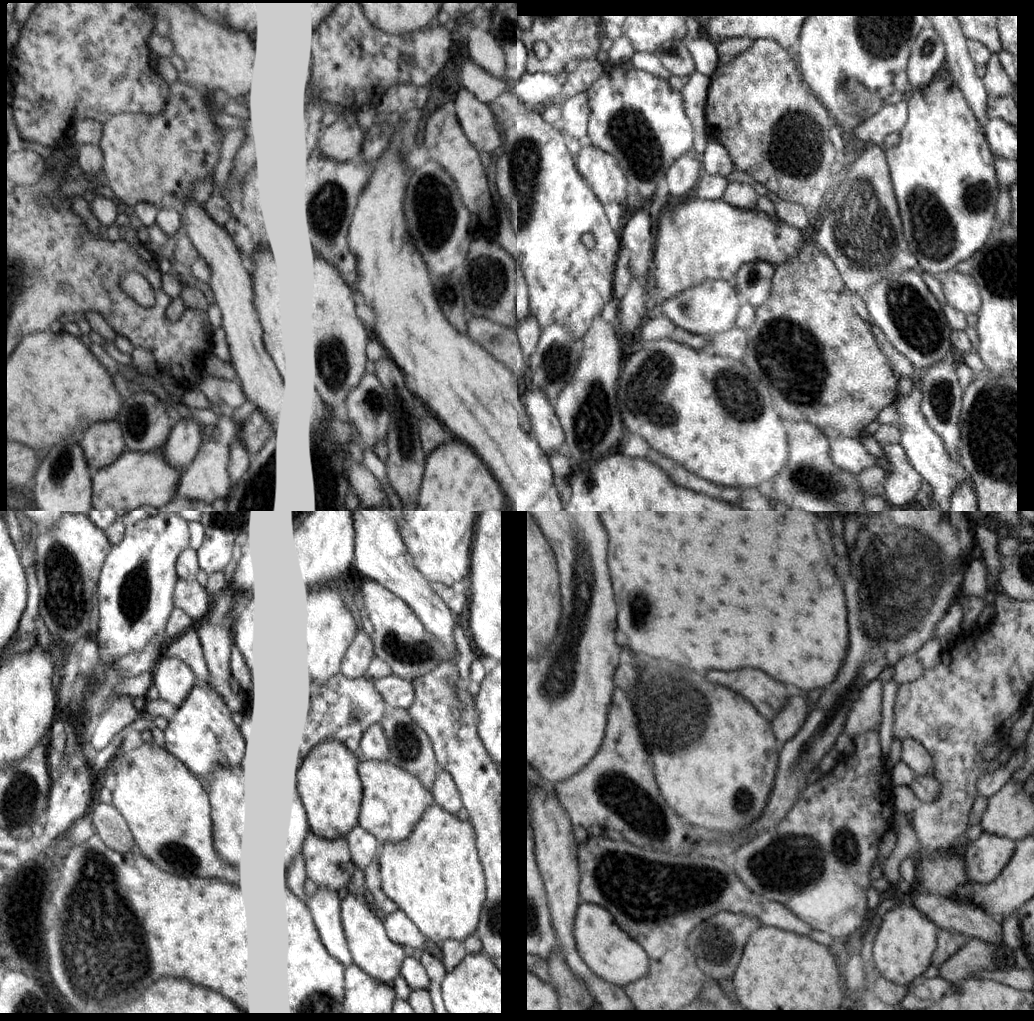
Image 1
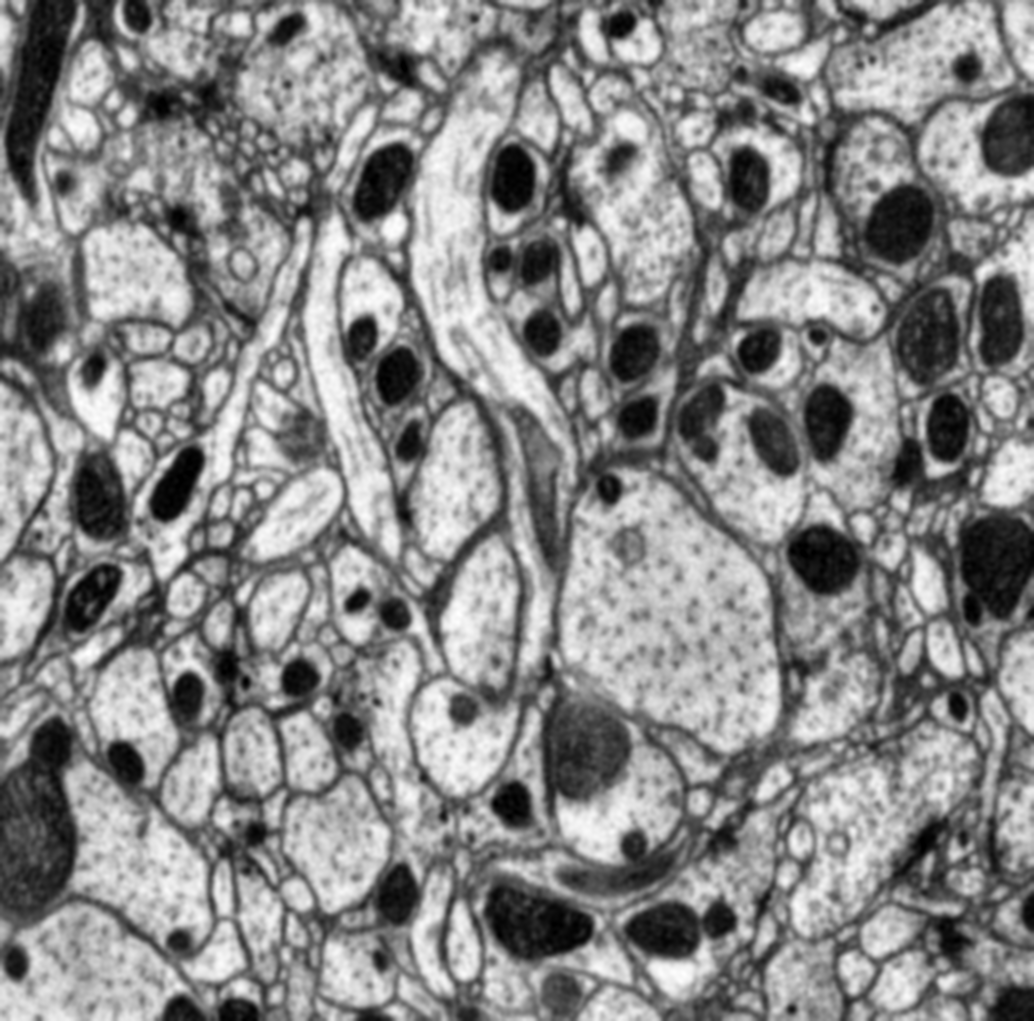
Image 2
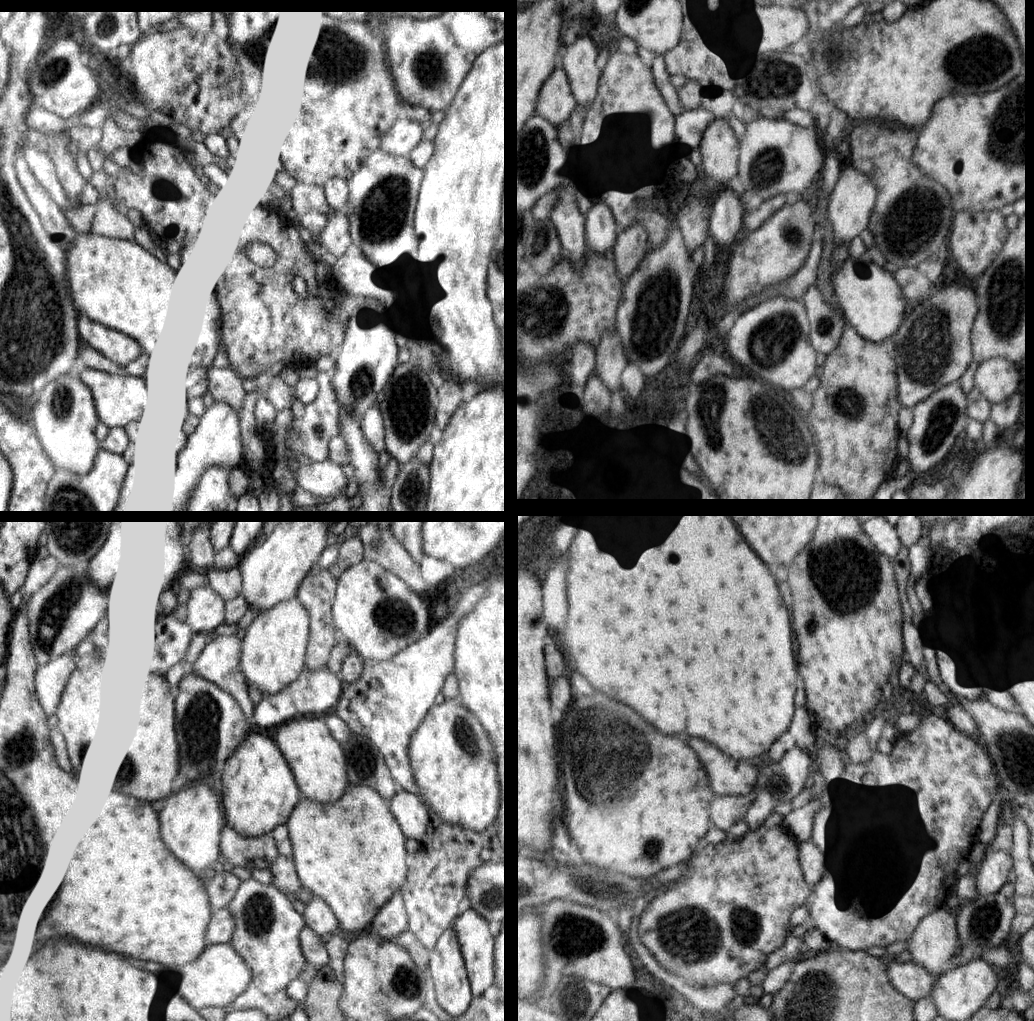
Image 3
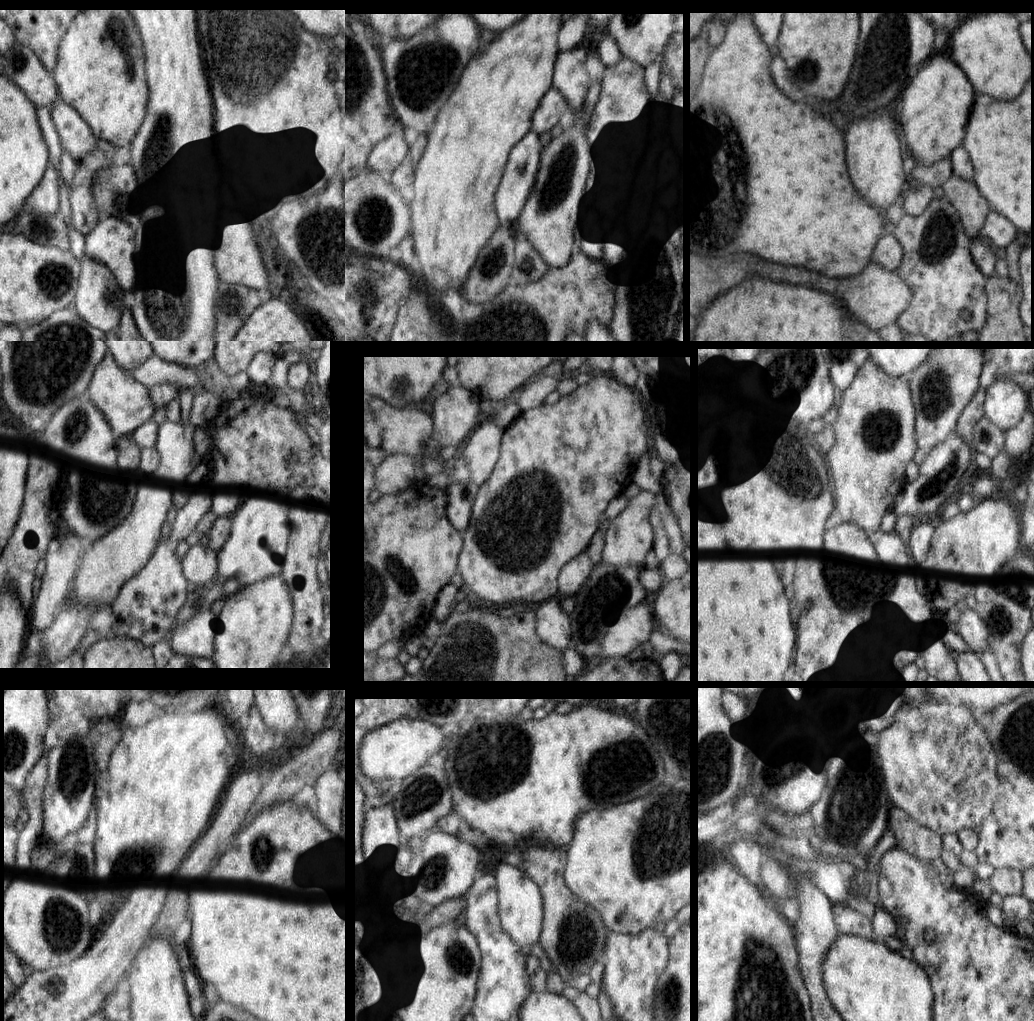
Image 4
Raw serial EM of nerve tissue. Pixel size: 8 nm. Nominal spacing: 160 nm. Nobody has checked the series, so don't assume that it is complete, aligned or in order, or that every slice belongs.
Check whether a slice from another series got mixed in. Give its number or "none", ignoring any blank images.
none

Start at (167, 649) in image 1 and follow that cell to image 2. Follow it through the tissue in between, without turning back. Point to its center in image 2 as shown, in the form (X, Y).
(213, 567)

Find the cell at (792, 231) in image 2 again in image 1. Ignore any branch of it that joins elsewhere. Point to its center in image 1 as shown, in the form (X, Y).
(682, 175)

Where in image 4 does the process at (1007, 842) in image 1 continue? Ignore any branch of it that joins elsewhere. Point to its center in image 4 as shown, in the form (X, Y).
(553, 625)

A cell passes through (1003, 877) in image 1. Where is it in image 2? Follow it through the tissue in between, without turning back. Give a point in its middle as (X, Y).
(903, 981)

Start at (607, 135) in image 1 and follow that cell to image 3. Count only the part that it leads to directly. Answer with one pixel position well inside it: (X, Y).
(776, 158)

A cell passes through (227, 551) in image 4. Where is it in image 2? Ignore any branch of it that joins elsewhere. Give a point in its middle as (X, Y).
(305, 505)

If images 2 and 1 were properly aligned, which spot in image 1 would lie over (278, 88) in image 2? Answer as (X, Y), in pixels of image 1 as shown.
(155, 172)

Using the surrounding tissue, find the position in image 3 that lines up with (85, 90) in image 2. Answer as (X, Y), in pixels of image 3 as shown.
(55, 97)

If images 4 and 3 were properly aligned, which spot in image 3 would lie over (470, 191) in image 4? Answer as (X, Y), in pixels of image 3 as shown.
(483, 185)

